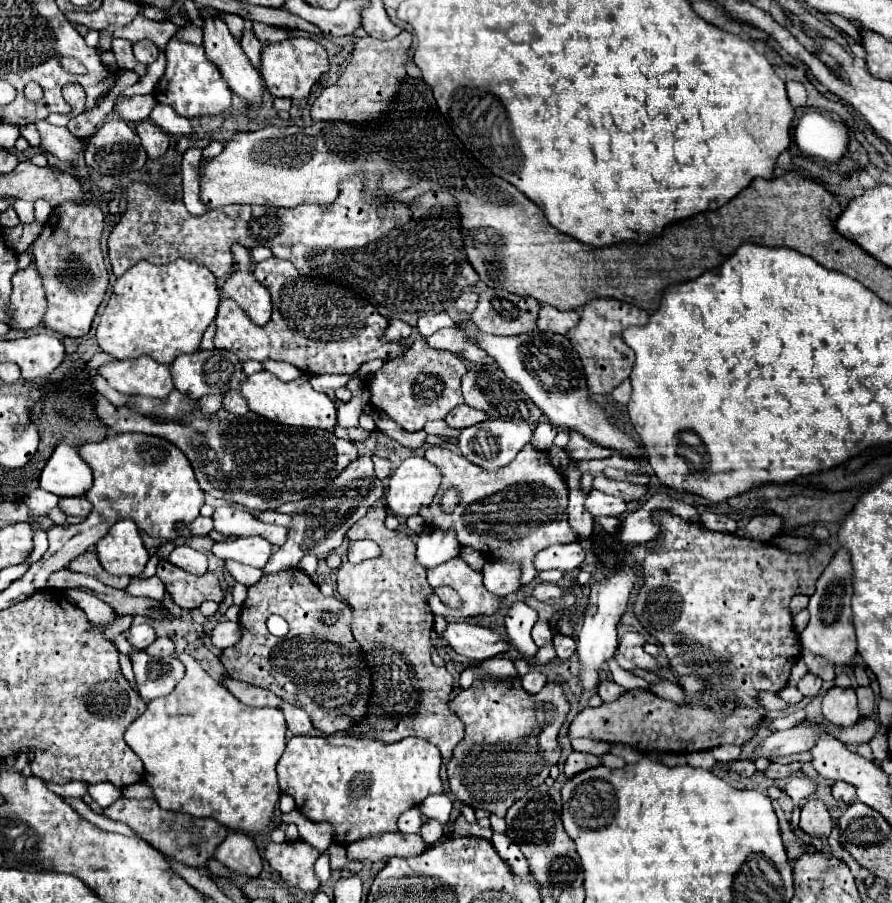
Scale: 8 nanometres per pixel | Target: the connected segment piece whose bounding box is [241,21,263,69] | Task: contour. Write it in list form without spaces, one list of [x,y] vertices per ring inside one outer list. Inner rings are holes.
[[[245,21],[245,35],[241,39],[241,49],[245,51],[245,55],[249,57],[251,65],[255,69],[259,69],[261,65],[261,49],[263,49],[263,43],[259,39],[255,39],[253,31],[251,31],[251,21]]]

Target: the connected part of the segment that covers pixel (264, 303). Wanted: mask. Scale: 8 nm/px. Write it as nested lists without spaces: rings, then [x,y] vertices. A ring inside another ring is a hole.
[[[235,243],[233,265],[233,273],[221,287],[223,297],[231,297],[257,325],[265,325],[271,319],[271,293],[255,279],[249,249]]]

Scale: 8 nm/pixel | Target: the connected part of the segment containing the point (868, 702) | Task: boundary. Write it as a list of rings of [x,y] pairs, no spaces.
[[[857,687],[855,691],[859,697],[861,717],[871,717],[871,713],[873,713],[873,691],[871,691],[871,687]]]

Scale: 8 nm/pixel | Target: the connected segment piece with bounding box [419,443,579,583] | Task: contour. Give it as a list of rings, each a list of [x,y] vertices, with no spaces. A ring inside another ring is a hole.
[[[531,443],[521,449],[509,467],[497,471],[477,467],[463,455],[443,447],[427,449],[425,457],[443,473],[443,485],[439,487],[433,503],[419,511],[425,523],[437,529],[453,529],[461,545],[469,545],[493,559],[519,561],[523,569],[523,583],[531,583],[535,579],[537,573],[533,569],[533,557],[541,549],[553,543],[579,541],[577,531],[567,521],[565,477],[553,467],[549,453],[539,451]],[[447,489],[457,489],[459,493],[459,503],[451,513],[445,513],[440,505]]]

